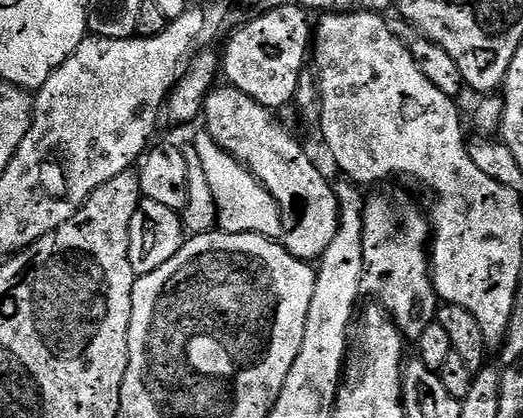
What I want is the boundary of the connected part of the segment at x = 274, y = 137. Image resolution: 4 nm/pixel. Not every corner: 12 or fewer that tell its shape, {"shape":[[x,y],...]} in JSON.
{"shape":[[230,85],[205,133],[275,199],[281,242],[318,261],[337,237],[332,180],[272,112]]}

